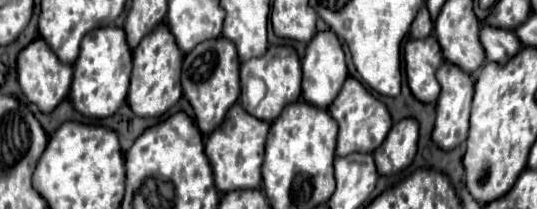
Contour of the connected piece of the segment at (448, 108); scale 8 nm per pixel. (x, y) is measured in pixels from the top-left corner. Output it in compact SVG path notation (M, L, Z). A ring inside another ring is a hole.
M445 61L437 69L437 81L441 85L441 93L439 93L439 99L437 99L437 119L435 119L435 129L433 129L433 141L441 149L447 151L447 149L453 149L461 141L467 139L469 111L471 111L471 99L473 99L473 79L461 67Z

